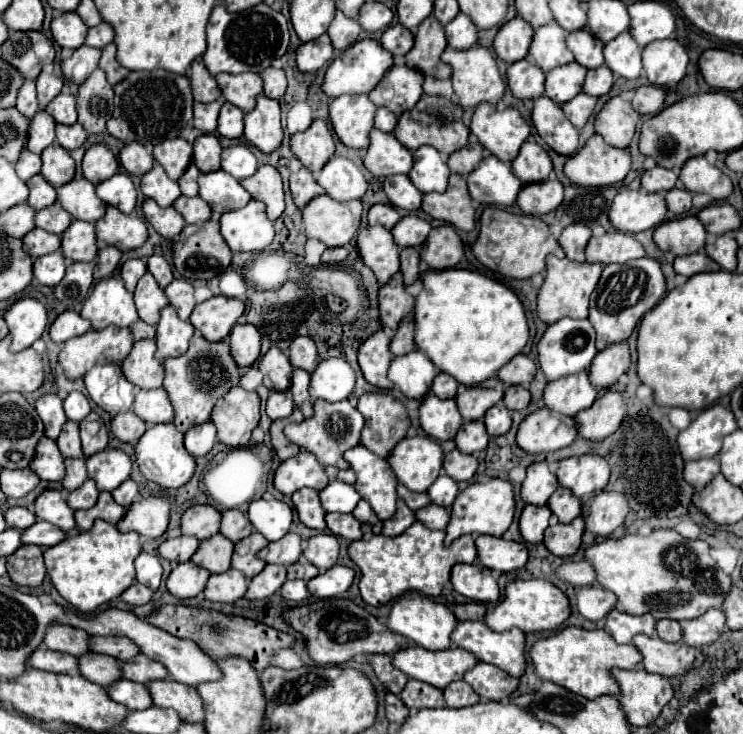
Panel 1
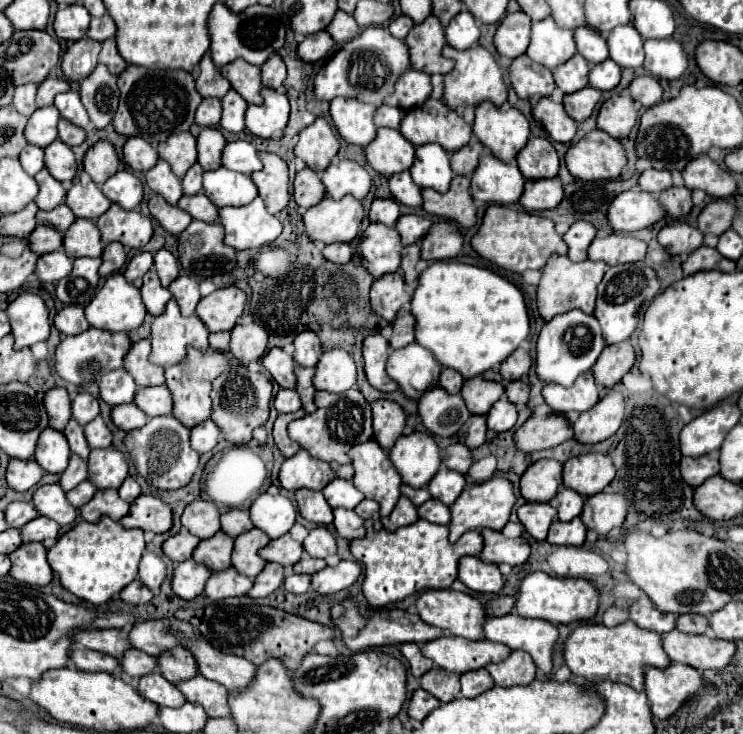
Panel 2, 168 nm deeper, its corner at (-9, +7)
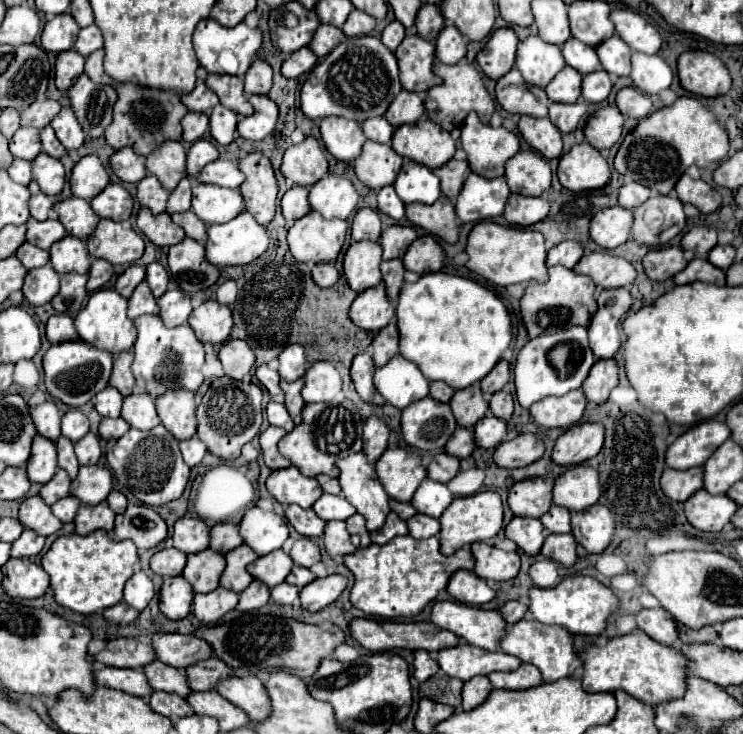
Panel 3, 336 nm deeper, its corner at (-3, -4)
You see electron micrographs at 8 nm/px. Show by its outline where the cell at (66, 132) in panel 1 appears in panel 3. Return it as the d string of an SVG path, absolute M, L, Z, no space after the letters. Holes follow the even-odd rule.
M50 125L40 131L40 141L42 141L42 151L48 153L50 157L60 159L62 155L66 155L66 149L58 141L58 137L56 137L56 133L54 133L54 129Z

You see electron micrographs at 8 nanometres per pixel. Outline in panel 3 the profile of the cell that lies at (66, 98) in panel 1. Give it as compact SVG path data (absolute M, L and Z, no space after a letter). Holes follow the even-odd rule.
M64 107L50 123L56 131L56 137L60 139L60 143L70 151L70 149L80 149L80 145L84 143L84 131L78 125L74 113L70 107Z

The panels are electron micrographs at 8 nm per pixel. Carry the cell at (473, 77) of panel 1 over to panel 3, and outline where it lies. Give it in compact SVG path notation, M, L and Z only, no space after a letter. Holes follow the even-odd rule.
M440 61L434 63L434 73L442 77L442 85L436 85L428 89L428 97L424 99L424 109L428 111L428 119L432 123L438 123L442 129L452 131L454 127L460 127L470 111L476 111L482 123L488 123L492 113L494 113L494 101L488 95L482 75L478 69L470 63L458 63L458 65L444 65Z

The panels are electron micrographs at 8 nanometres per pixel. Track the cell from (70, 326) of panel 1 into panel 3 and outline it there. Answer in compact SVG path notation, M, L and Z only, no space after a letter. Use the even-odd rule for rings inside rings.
M52 315L46 323L46 339L50 343L76 341L78 335L74 331L74 321L68 315Z

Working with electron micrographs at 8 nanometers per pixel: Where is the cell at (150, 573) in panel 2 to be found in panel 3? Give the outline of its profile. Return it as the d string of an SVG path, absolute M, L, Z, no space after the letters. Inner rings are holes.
M136 571L124 587L124 603L128 607L142 611L150 603L152 597L154 597L154 585L152 585L150 577L142 571Z

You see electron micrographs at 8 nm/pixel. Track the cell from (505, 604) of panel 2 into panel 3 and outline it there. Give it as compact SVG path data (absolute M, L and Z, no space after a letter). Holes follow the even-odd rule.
M508 601L504 607L500 607L500 613L504 615L504 619L508 623L518 623L520 619L524 619L528 615L528 607L520 601Z

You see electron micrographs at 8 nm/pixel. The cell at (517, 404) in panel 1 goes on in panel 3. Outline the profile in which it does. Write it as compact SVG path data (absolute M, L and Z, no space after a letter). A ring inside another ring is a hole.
M506 391L494 393L492 399L490 399L490 411L492 411L494 417L508 421L512 411L514 411L514 397L510 393L506 393Z

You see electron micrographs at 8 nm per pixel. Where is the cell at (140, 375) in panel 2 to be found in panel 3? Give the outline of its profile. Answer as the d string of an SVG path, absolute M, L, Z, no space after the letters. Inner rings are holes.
M126 351L126 353L120 353L116 359L114 359L114 369L112 369L112 375L110 375L110 387L118 389L120 395L132 395L134 391L134 375L132 375L132 359L134 359L134 353L132 351Z

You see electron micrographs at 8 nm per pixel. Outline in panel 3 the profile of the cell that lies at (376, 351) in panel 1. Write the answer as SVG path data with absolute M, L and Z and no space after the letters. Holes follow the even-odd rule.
M360 353L354 357L352 367L350 367L350 377L352 383L358 391L358 395L362 397L362 401L372 403L372 405L384 405L384 399L380 397L380 393L376 391L374 383L372 383L372 375L374 375L374 361L368 353Z

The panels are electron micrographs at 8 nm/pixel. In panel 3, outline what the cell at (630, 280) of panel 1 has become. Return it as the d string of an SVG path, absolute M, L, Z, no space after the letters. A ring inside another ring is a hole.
M626 287L600 289L596 303L598 309L588 325L588 343L598 359L610 359L622 345L618 325L624 313L630 309L632 297Z

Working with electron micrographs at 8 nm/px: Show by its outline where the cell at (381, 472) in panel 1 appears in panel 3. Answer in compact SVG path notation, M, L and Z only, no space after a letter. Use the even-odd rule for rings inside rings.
M354 453L346 459L338 459L340 487L348 503L366 519L368 531L376 531L390 513L388 493L376 477L374 465L366 461L364 453Z

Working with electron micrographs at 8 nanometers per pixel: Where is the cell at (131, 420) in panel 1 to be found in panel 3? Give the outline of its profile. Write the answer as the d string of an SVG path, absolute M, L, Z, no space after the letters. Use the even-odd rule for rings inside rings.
M118 417L118 419L102 419L100 421L100 437L102 439L120 439L128 431L128 423Z

